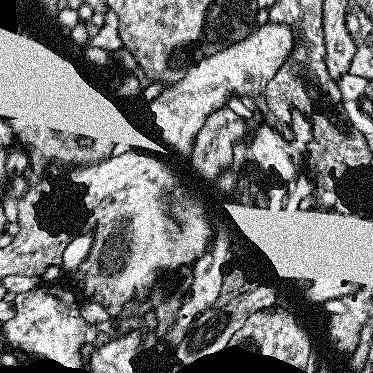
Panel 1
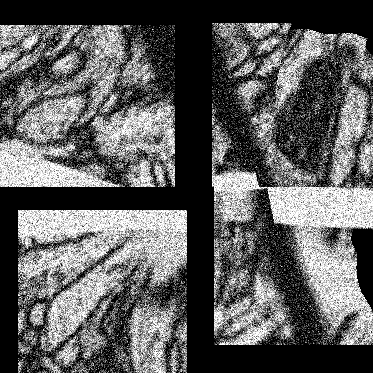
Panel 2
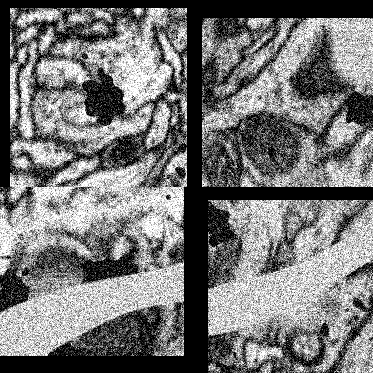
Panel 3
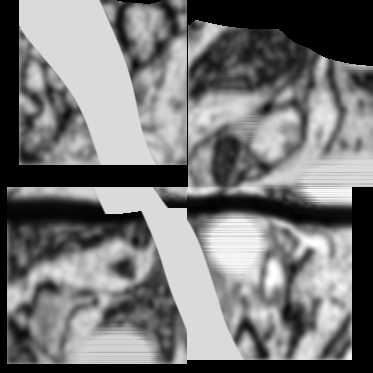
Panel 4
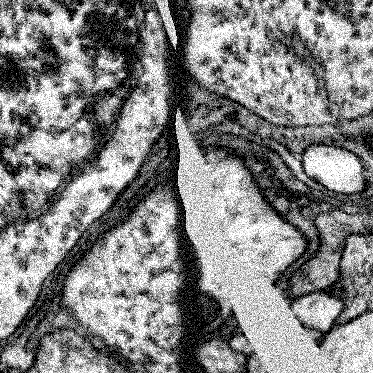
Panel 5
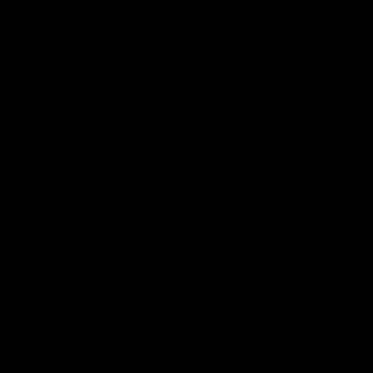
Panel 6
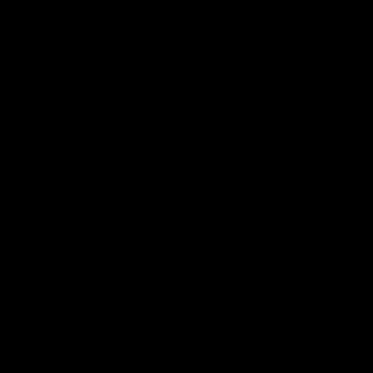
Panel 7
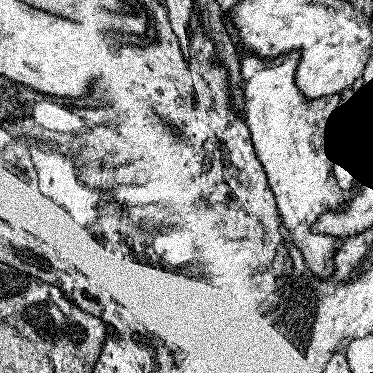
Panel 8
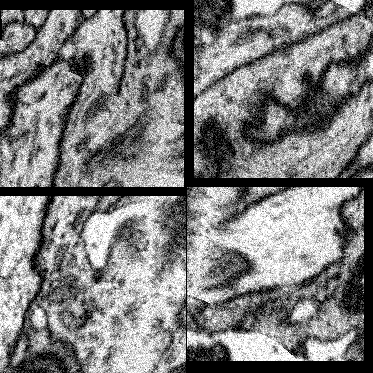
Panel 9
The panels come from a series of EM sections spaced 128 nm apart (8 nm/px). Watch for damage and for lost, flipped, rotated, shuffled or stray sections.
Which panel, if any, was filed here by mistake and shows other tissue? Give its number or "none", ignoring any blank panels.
5

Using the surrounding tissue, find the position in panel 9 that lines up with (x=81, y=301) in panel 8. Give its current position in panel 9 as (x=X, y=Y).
(x=243, y=70)

